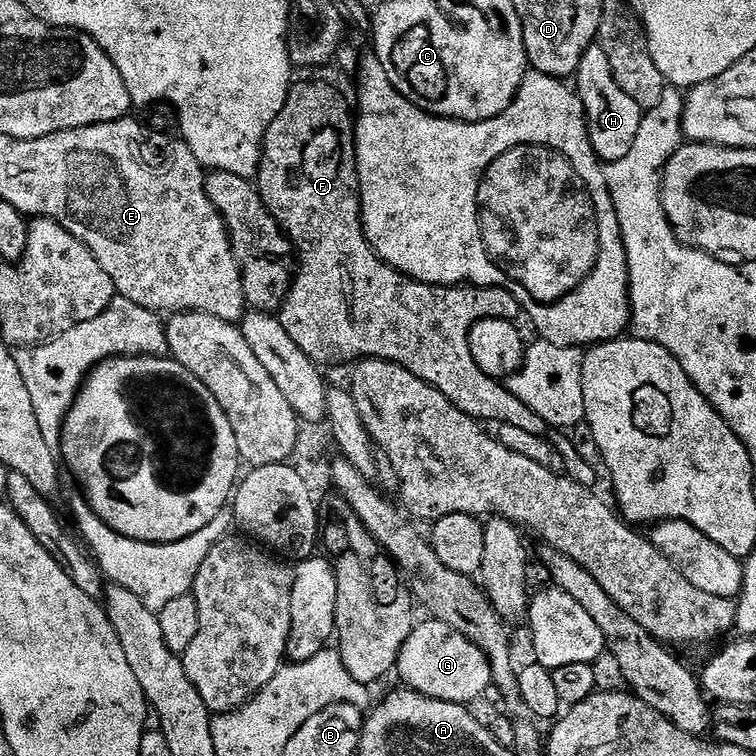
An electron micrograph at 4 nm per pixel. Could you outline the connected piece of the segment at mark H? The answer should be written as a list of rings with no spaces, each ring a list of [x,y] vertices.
[[[599,43],[590,45],[586,54],[582,54],[582,62],[574,77],[574,88],[584,107],[584,115],[588,117],[588,137],[596,151],[596,159],[610,165],[626,158],[626,154],[630,154],[630,146],[634,146],[634,138],[638,138],[642,109],[630,94],[626,94],[626,90],[622,90],[622,86],[618,86],[614,70],[610,70],[610,61]]]

